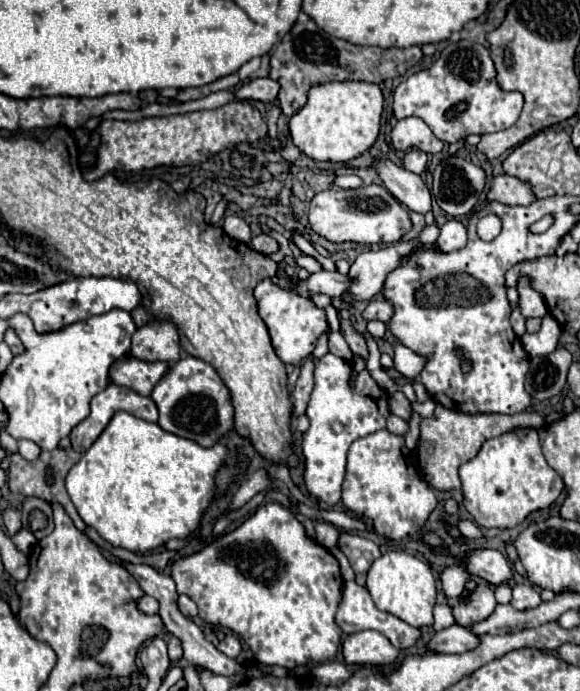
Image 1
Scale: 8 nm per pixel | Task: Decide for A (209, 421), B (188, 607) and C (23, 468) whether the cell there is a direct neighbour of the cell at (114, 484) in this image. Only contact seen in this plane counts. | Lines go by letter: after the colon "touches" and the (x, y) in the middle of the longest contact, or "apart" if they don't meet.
A: touches (188, 438)
B: apart
C: touches (70, 498)

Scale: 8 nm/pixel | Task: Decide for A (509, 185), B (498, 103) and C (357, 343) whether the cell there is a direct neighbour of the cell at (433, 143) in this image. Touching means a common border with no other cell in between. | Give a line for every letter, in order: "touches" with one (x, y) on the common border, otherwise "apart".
A: apart
B: touches (424, 123)
C: apart

